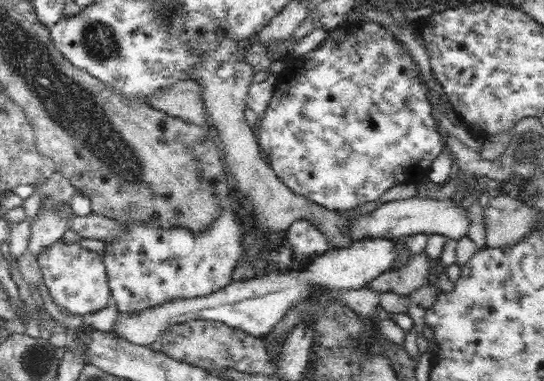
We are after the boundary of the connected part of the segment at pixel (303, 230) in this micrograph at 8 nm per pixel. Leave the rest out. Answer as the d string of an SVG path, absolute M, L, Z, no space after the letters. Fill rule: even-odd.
M303 219L295 221L291 229L287 231L287 241L293 253L293 261L299 267L299 261L307 257L321 257L325 251L329 251L329 239L323 231L315 227L315 223Z

